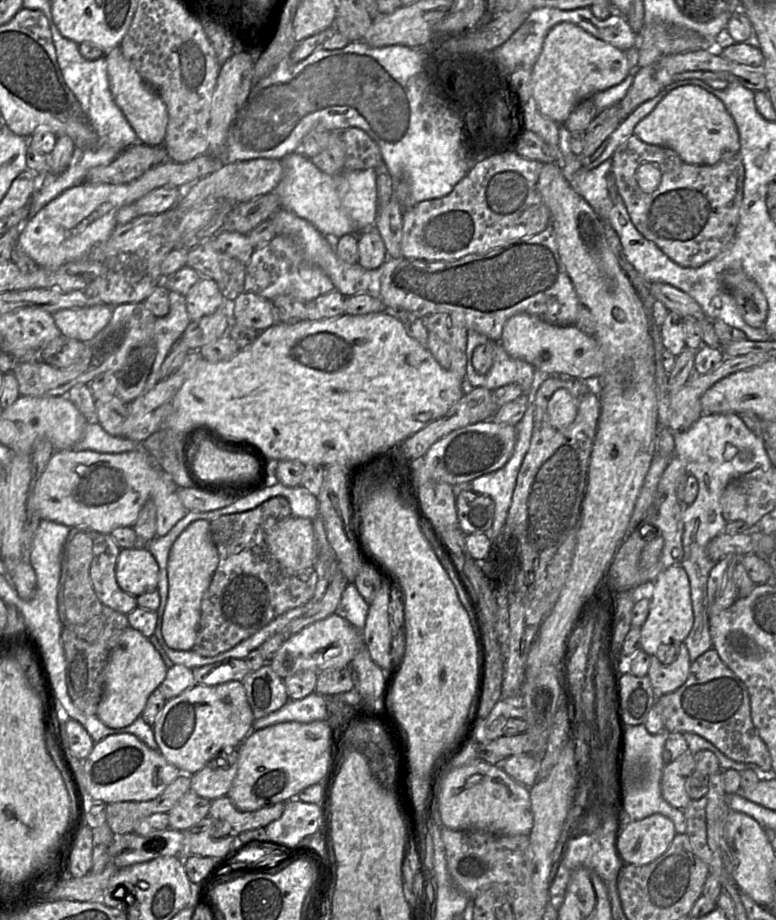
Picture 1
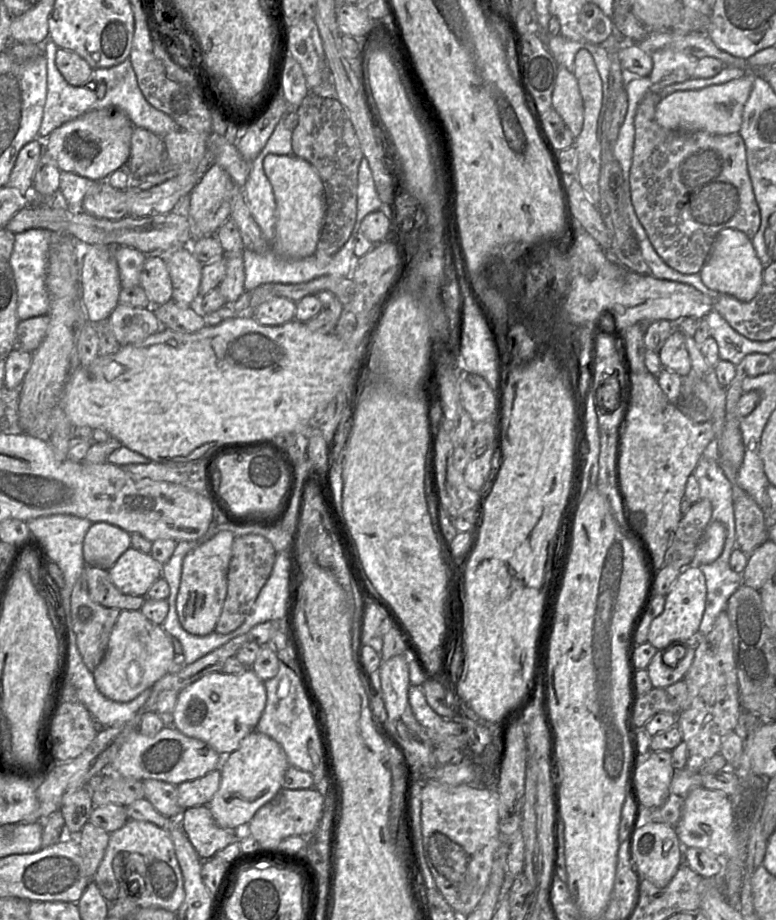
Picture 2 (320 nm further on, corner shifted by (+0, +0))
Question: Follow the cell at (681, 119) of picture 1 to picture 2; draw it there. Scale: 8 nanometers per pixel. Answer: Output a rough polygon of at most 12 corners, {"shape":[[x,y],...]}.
{"shape":[[758,69],[662,98],[668,130],[739,133]]}

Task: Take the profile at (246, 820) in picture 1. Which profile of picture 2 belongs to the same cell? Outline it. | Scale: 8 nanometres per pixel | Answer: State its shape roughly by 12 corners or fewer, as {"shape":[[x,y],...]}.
{"shape":[[208,806],[178,820],[203,861],[242,832],[220,827]]}

